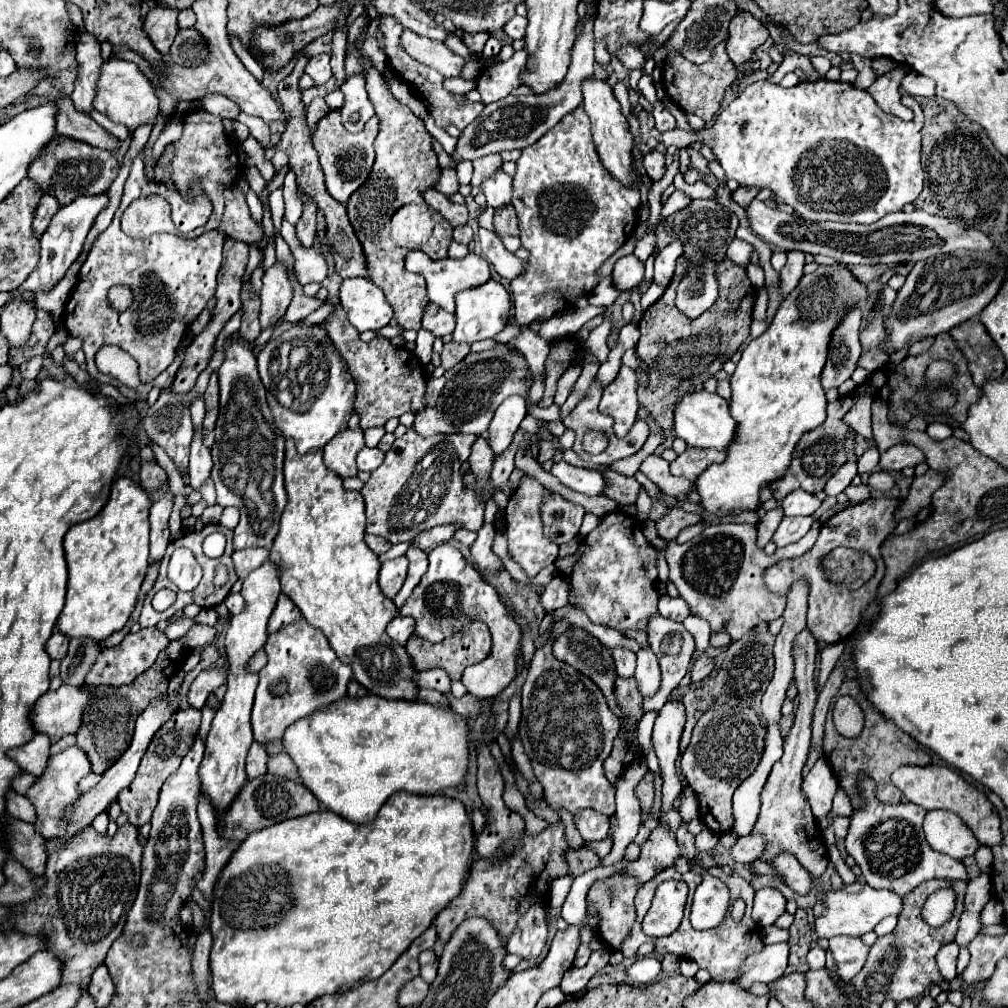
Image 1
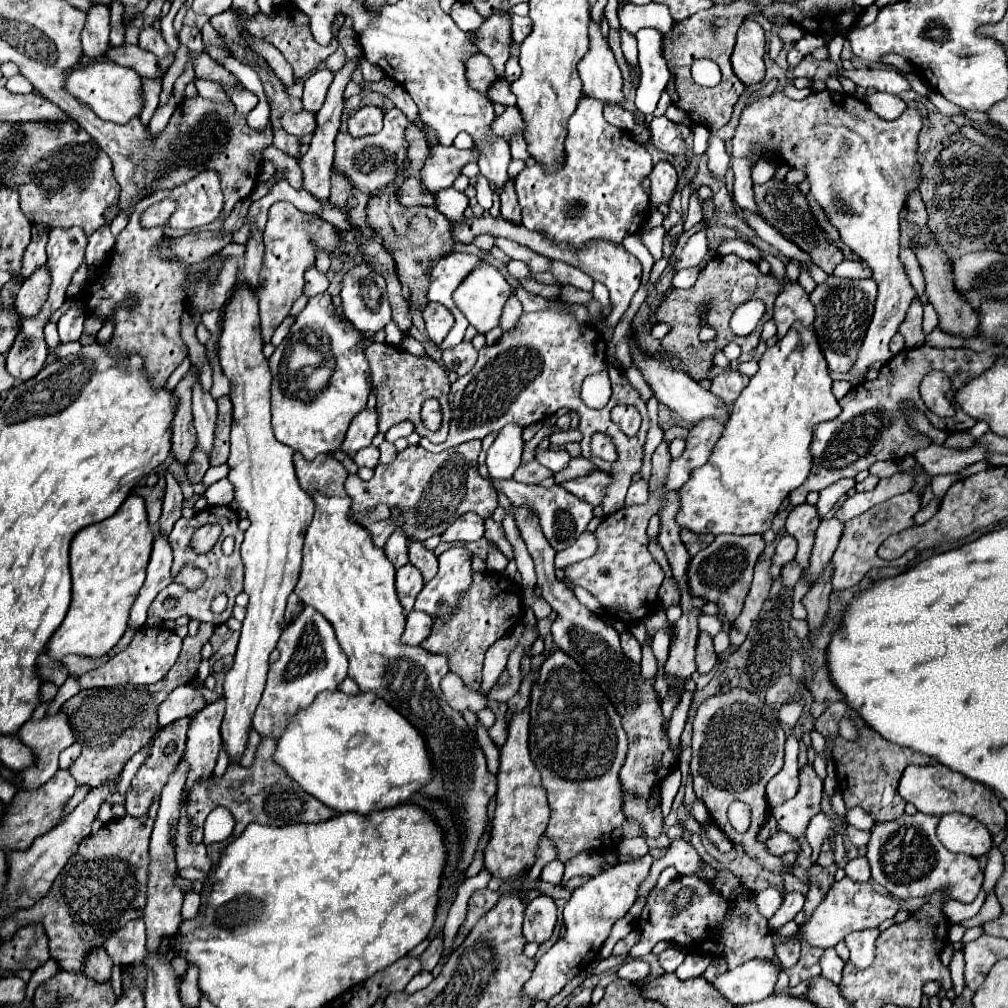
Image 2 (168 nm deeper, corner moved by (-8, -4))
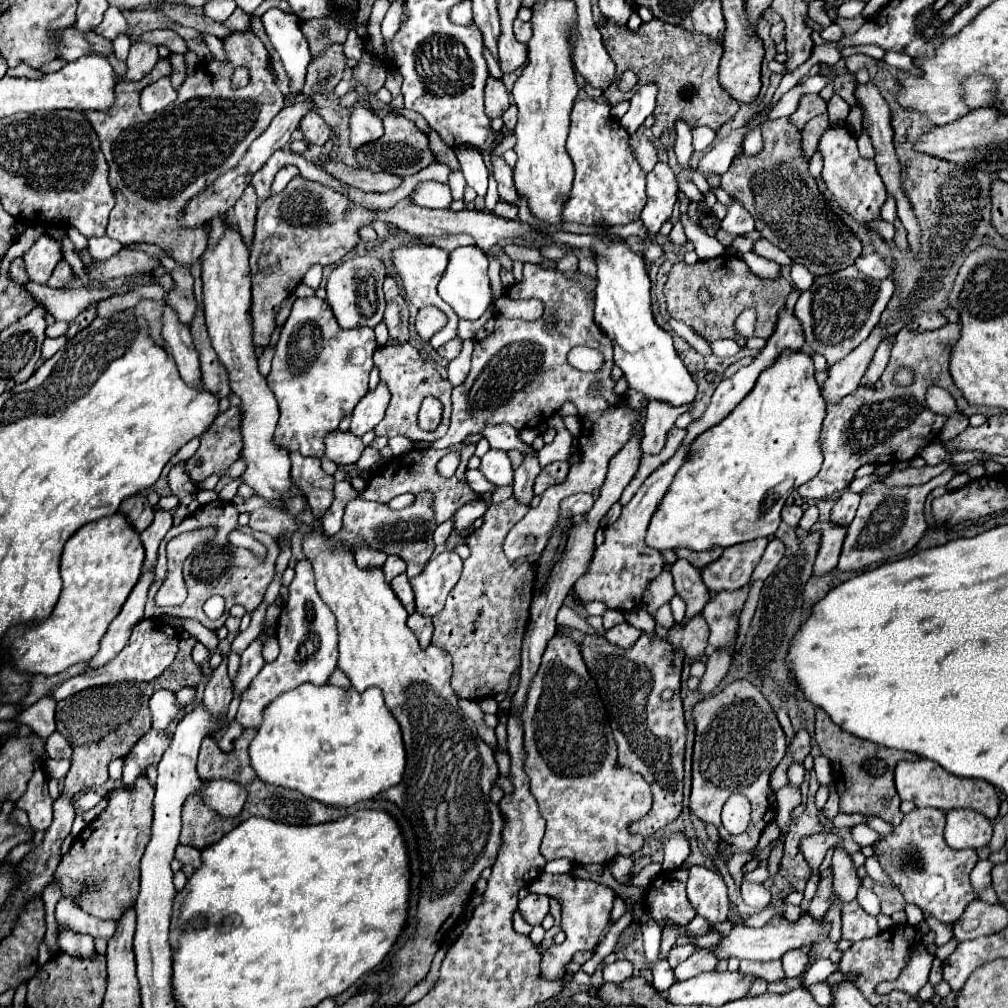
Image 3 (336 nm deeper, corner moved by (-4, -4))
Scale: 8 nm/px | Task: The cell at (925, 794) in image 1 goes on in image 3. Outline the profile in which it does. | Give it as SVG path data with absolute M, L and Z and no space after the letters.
M917 760L917 762L899 762L895 768L895 786L901 800L911 800L917 808L939 808L943 812L955 808L969 808L983 814L987 820L995 820L999 812L999 800L995 788L985 780L967 780L949 774L933 760Z

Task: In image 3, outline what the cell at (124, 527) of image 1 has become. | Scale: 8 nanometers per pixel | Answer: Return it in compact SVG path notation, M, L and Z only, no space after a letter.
M121 512L79 528L65 544L61 554L63 590L51 616L33 626L11 628L5 646L11 650L11 662L21 672L59 674L77 662L87 662L99 652L109 624L119 614L123 602L143 572L145 548L139 532Z

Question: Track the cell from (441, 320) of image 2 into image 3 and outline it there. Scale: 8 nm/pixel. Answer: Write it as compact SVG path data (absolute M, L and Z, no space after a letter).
M425 306L425 308L421 308L419 314L417 314L415 330L417 330L417 334L419 334L425 342L429 342L431 336L433 336L435 332L439 332L445 324L447 324L447 316L445 316L441 310L437 310L435 306Z

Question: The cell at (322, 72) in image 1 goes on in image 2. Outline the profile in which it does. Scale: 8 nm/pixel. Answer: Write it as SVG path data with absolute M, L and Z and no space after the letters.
M317 70L305 80L305 92L303 92L303 110L317 112L327 96L327 88L333 82L333 74L329 70Z

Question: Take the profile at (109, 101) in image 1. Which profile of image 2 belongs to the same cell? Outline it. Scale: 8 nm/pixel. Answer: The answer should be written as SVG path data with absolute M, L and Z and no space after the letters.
M93 62L89 66L73 70L63 88L79 98L83 104L87 104L101 120L109 120L115 124L125 124L133 116L139 116L143 100L141 100L141 80L139 74L131 68L123 68L113 62Z

